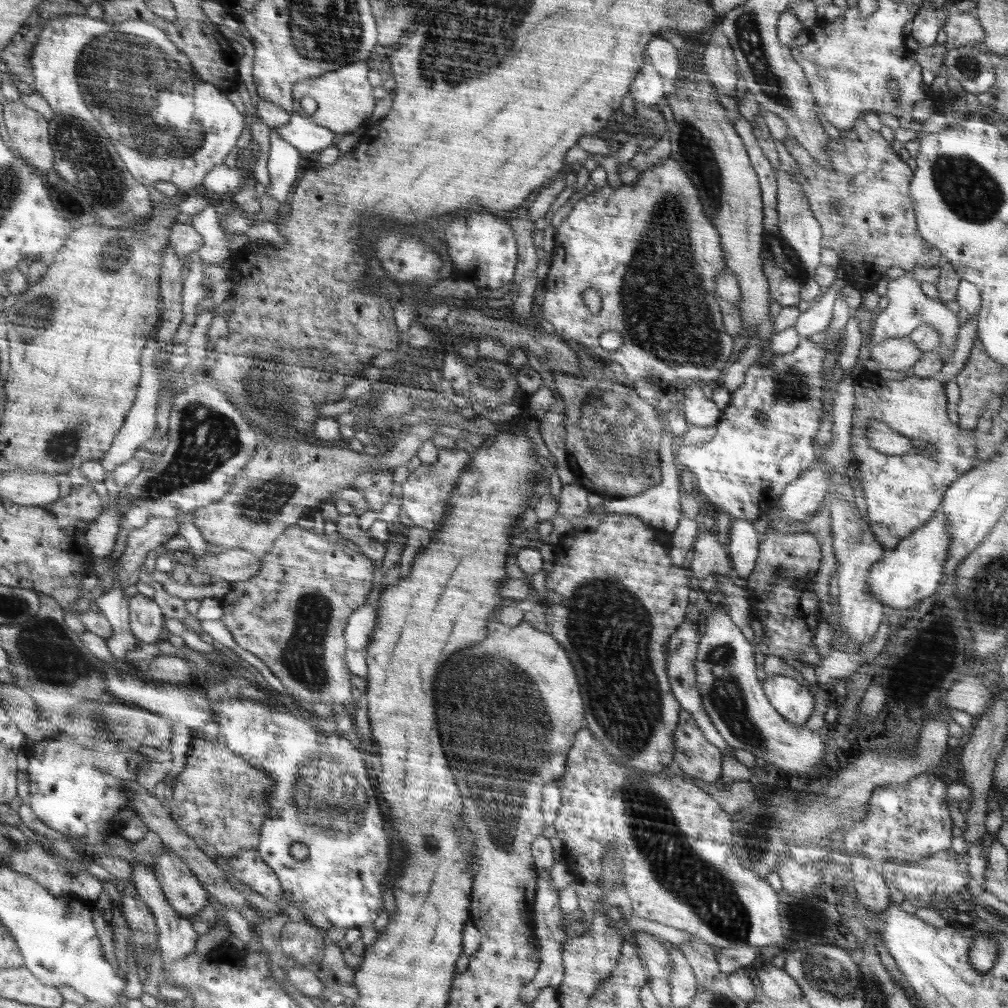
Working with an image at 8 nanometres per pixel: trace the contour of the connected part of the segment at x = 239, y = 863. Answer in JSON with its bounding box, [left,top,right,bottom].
[230,849,284,905]

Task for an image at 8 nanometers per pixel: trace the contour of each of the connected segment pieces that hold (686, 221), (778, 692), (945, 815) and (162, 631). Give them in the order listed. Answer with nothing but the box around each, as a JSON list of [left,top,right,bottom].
[[542,158,732,384],[762,676,815,726],[838,774,954,868],[131,594,166,644]]

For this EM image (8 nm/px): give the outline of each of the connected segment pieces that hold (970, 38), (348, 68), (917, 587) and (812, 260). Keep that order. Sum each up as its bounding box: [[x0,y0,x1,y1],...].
[[943,13,984,50],[293,61,377,135],[866,510,952,611],[777,168,821,276]]

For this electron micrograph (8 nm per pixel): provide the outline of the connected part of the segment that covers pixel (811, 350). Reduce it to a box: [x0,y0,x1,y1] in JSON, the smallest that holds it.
[676,338,826,521]

